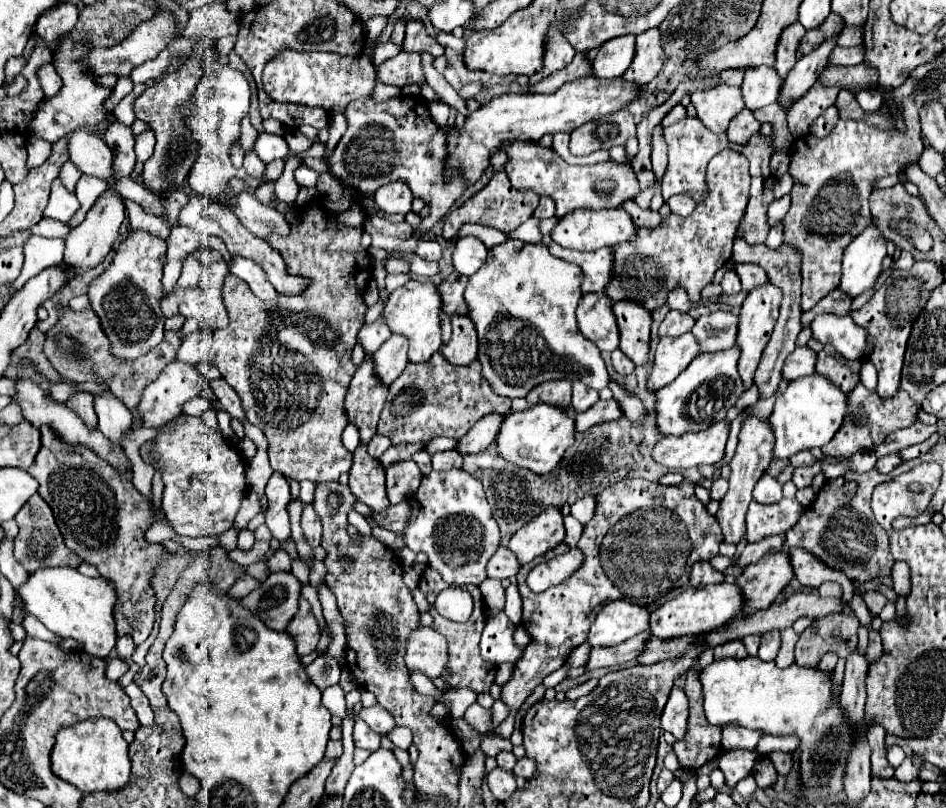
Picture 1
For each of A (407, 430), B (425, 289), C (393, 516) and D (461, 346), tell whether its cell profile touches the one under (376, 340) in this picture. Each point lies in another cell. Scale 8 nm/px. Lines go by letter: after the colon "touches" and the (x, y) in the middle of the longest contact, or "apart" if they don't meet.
A: apart
B: touches (385, 324)
C: apart
D: apart

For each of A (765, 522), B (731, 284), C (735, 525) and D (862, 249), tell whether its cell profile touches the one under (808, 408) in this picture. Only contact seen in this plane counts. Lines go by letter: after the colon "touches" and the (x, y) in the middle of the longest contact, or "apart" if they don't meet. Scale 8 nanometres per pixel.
A: apart
B: apart
C: touches (773, 437)
D: apart

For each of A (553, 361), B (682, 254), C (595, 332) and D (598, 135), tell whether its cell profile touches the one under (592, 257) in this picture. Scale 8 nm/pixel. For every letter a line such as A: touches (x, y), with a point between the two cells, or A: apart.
A: touches (569, 263)
B: touches (611, 269)
C: touches (592, 292)
D: apart

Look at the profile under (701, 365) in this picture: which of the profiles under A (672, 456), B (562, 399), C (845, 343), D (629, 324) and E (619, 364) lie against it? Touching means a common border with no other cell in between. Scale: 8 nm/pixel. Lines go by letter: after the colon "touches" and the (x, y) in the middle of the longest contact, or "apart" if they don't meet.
A: touches (692, 431)
B: apart
C: apart
D: apart
E: apart

